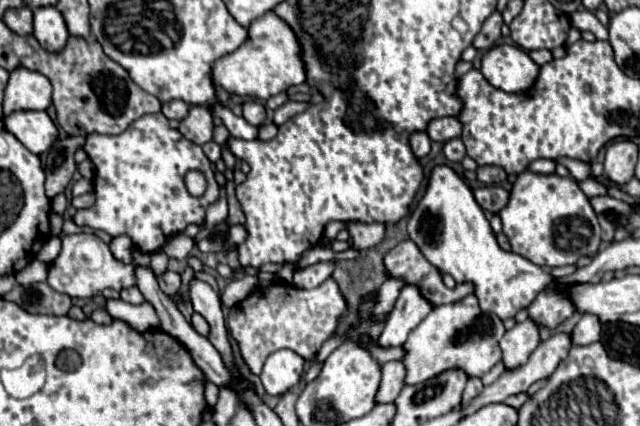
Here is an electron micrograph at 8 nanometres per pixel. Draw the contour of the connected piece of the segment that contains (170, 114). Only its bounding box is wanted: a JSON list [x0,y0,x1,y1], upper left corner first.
[163,101,189,121]

